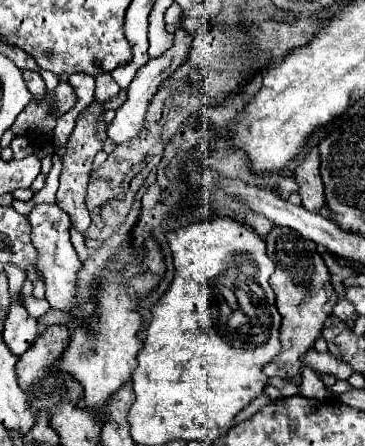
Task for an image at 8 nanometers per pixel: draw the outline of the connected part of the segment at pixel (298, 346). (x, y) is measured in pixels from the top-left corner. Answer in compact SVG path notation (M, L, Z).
M274 226L266 238L266 248L276 264L276 270L270 276L270 286L276 294L276 308L282 316L282 350L264 366L264 372L268 378L292 378L302 372L302 354L306 354L320 336L326 318L332 316L332 308L338 304L338 294L330 284L330 272L312 240L302 240L292 228Z

